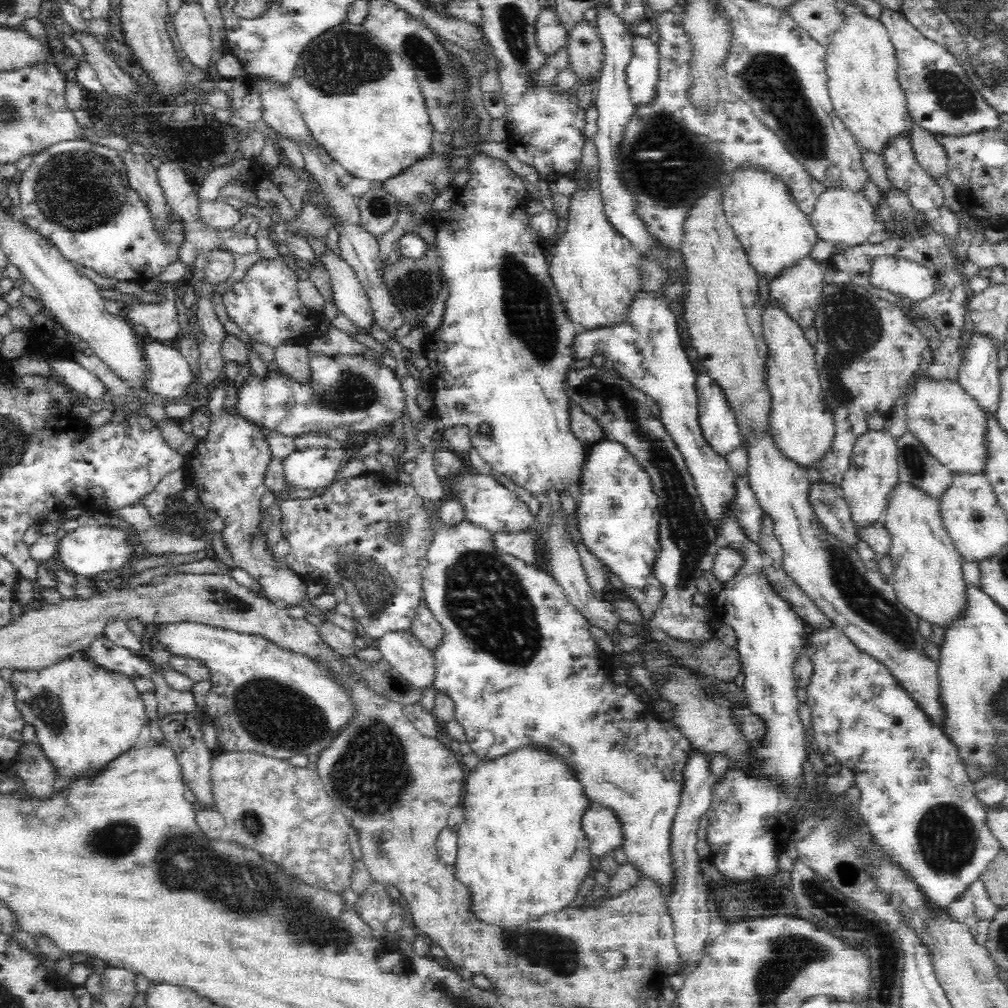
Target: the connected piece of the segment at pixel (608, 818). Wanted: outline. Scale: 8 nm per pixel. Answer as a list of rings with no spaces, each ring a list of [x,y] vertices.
[[[592,802],[582,818],[582,826],[594,860],[612,856],[614,850],[624,846],[622,823],[612,809]]]

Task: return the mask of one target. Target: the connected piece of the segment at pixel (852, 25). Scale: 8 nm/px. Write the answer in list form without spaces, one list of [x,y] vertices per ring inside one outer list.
[[[846,9],[840,12],[839,26],[827,36],[825,73],[833,109],[843,125],[852,133],[856,144],[864,150],[881,154],[883,146],[897,134],[910,134],[913,126],[906,108],[906,99],[897,77],[895,49],[887,28],[865,12]]]

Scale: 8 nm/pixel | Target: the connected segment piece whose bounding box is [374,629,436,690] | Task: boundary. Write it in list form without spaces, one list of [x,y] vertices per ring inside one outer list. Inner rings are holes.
[[[409,629],[385,632],[374,641],[383,657],[408,682],[420,690],[432,685],[436,672],[434,657]]]

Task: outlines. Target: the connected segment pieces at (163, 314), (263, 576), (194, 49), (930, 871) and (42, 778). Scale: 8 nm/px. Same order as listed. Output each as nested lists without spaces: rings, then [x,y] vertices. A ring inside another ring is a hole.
[[[168,294],[162,304],[130,302],[126,317],[132,324],[146,327],[146,340],[164,342],[180,337],[175,300]]]
[[[225,361],[224,380],[209,387],[210,426],[204,442],[197,444],[183,466],[188,483],[200,489],[198,498],[204,508],[216,510],[216,516],[223,519],[221,537],[228,553],[237,567],[250,573],[258,580],[257,586],[264,589],[268,600],[286,607],[298,606],[302,600],[311,604],[306,597],[305,582],[300,580],[284,560],[276,561],[272,551],[266,549],[267,533],[260,526],[262,510],[260,501],[267,490],[265,475],[273,455],[264,435],[264,430],[242,418],[236,412],[227,412],[225,407],[228,386],[237,384],[244,371],[236,362]]]
[[[183,2],[173,16],[179,43],[191,63],[209,70],[212,59],[211,34],[204,11],[198,2]]]
[[[833,624],[829,627],[814,629],[811,634],[804,637],[804,653],[813,664],[813,674],[806,687],[806,703],[811,712],[812,730],[814,731],[813,744],[831,761],[840,762],[842,766],[854,771],[855,786],[860,790],[859,815],[865,820],[870,834],[880,843],[880,847],[886,849],[886,854],[892,861],[899,862],[906,871],[910,872],[914,881],[920,889],[927,894],[929,902],[948,908],[956,896],[966,892],[972,883],[981,878],[986,872],[989,862],[992,862],[1001,851],[1000,841],[992,834],[987,823],[987,809],[978,797],[976,797],[975,781],[968,775],[968,767],[958,754],[958,748],[950,741],[950,738],[941,728],[933,726],[926,718],[926,715],[919,709],[912,697],[899,685],[896,678],[888,671],[881,662],[878,662],[872,655],[860,650],[844,634],[842,629]]]
[[[24,743],[16,756],[16,764],[10,774],[22,780],[24,793],[38,797],[48,797],[54,793],[59,783],[59,774],[54,763],[44,754],[42,747],[34,743]]]

